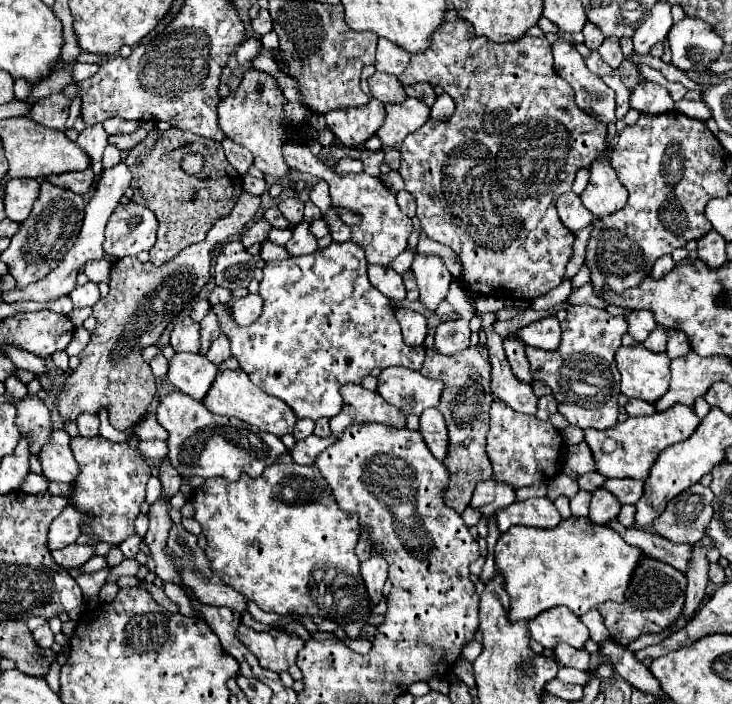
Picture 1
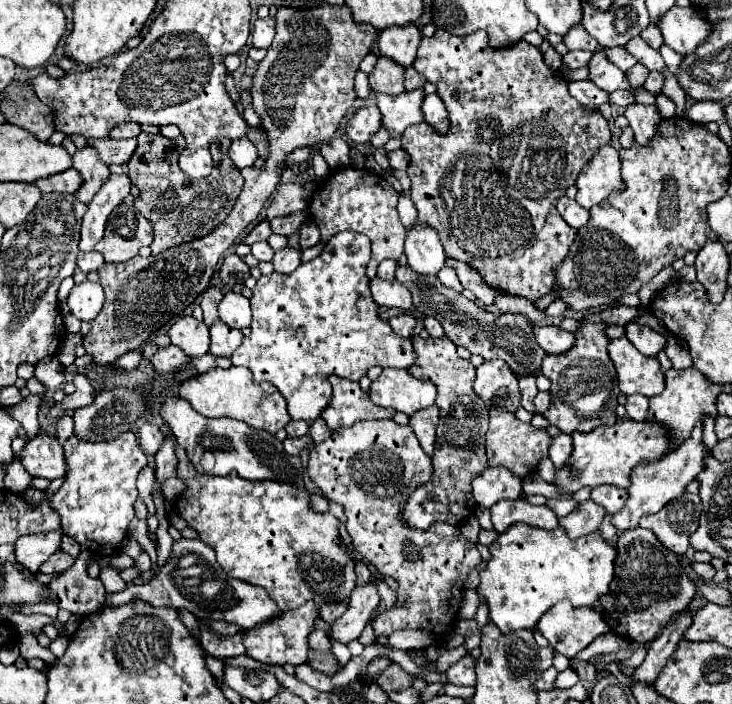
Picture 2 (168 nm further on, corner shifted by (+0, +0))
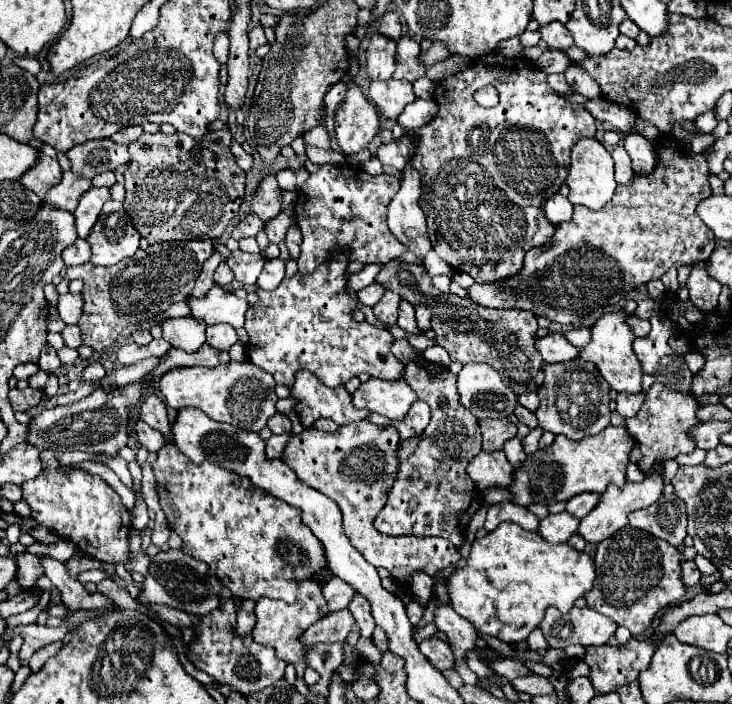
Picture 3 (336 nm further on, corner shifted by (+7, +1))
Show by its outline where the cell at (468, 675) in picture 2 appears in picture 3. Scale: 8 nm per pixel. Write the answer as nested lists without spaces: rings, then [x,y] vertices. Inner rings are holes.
[[[449,605],[437,609],[435,625],[449,639],[451,651],[455,655],[453,669],[459,673],[459,677],[463,679],[465,685],[477,685],[479,679],[477,679],[477,675],[467,665],[467,653],[475,649],[475,641],[477,641],[475,627],[467,619],[461,619],[461,615],[457,615],[453,611],[453,607],[449,607]]]

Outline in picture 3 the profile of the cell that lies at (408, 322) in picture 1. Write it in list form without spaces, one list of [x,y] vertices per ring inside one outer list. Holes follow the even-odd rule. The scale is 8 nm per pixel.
[[[387,291],[387,293],[383,295],[383,299],[381,299],[381,301],[375,305],[375,309],[373,309],[375,317],[377,317],[383,325],[395,325],[395,323],[397,323],[397,307],[399,307],[399,301],[401,301],[401,297],[399,297],[397,293]]]

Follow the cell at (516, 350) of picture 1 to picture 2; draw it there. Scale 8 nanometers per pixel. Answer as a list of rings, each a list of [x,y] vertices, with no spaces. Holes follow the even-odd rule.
[[[524,376],[524,378],[518,378],[520,380],[520,392],[522,392],[522,408],[536,414],[534,412],[534,396],[538,394],[538,388],[536,388],[536,378],[534,376]]]

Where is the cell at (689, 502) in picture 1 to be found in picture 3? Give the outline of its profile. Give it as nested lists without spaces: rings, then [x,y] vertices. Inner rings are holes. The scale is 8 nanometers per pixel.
[[[663,495],[651,507],[629,513],[629,525],[679,547],[687,537],[685,503],[677,495]]]

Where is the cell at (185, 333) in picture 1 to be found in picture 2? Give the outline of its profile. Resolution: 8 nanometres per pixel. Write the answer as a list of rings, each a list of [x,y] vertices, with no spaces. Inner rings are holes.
[[[192,316],[178,318],[172,328],[168,330],[168,336],[174,346],[182,348],[186,356],[204,356],[210,348],[210,332],[204,322],[198,322]]]

